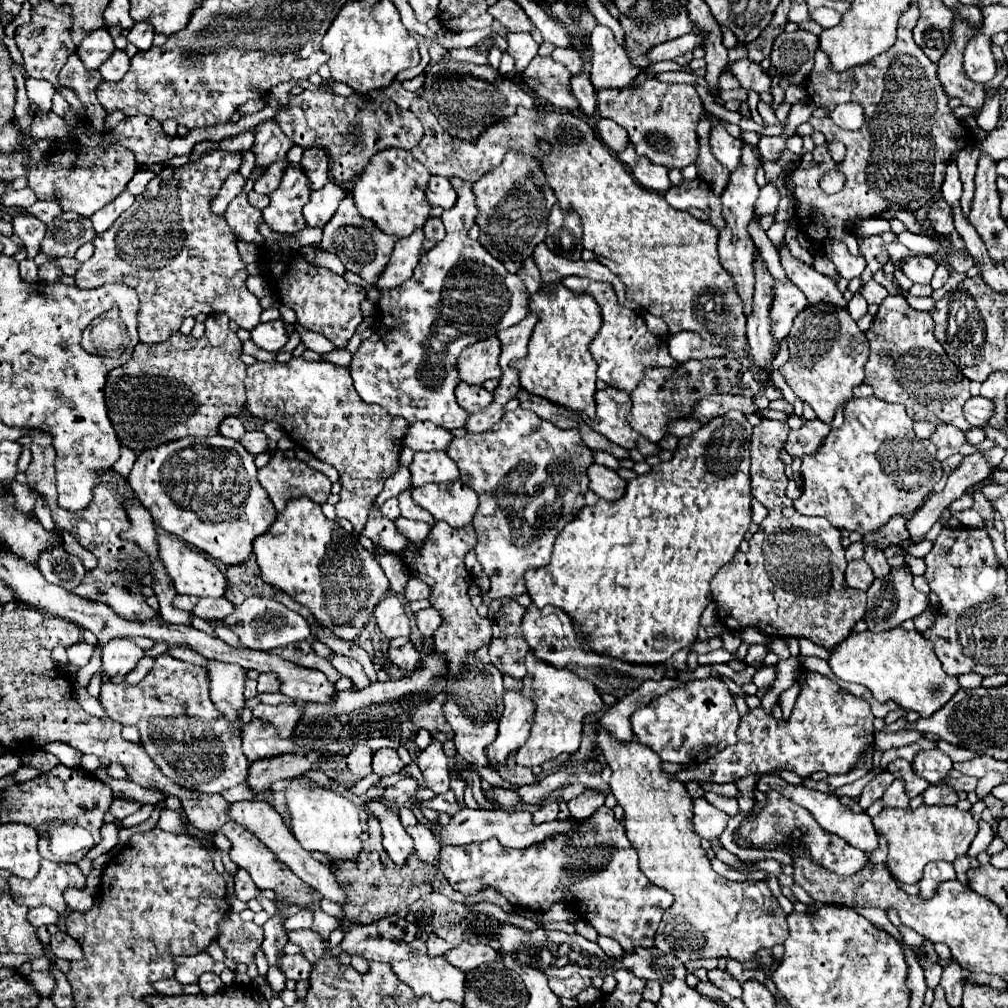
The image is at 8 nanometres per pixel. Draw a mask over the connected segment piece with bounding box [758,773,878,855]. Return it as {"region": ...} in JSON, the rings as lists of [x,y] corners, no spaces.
{"region":[[[766,773],[766,775],[760,775],[760,781],[758,781],[758,791],[780,791],[784,797],[792,799],[796,805],[808,809],[808,813],[818,821],[818,825],[832,833],[832,835],[838,835],[842,837],[848,845],[864,851],[866,855],[870,855],[876,847],[878,847],[878,835],[874,831],[874,825],[870,821],[870,817],[866,813],[854,813],[850,807],[842,805],[840,799],[836,795],[830,795],[830,793],[820,793],[820,791],[810,791],[802,785],[790,785],[786,783],[784,779],[780,779],[778,775],[772,775],[772,773]]]}

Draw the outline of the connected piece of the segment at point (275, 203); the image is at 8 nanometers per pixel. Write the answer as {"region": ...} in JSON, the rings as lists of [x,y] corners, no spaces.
{"region":[[[290,165],[284,171],[282,183],[270,193],[270,205],[262,211],[266,225],[276,233],[296,233],[304,229],[302,207],[310,199],[308,179],[300,165]]]}

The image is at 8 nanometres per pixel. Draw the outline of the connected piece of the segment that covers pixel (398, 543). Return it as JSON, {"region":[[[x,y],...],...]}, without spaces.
{"region":[[[374,505],[368,513],[368,523],[366,523],[362,535],[366,535],[376,545],[382,545],[388,553],[394,553],[394,555],[402,553],[404,545],[408,545],[406,537],[402,537],[402,533],[398,533],[396,525],[390,519],[382,517],[382,513]]]}

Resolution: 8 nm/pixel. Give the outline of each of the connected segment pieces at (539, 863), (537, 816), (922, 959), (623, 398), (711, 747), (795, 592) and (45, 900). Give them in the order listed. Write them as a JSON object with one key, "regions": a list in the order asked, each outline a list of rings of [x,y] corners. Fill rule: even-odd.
{"regions":[[[[600,807],[596,815],[588,821],[574,821],[580,825],[580,833],[574,835],[560,835],[552,841],[544,841],[540,845],[528,847],[528,849],[504,849],[496,839],[484,841],[484,843],[470,843],[470,845],[444,845],[440,851],[440,871],[450,881],[452,889],[474,895],[488,885],[498,889],[512,905],[526,905],[530,911],[544,913],[550,909],[554,901],[584,901],[586,905],[586,919],[590,917],[590,923],[596,927],[600,935],[614,937],[622,943],[622,949],[632,951],[634,947],[652,947],[654,935],[658,929],[658,923],[664,915],[664,911],[672,905],[672,895],[648,881],[648,877],[638,867],[638,855],[632,843],[628,841],[624,833],[624,825],[616,821],[614,811],[608,807]],[[578,845],[608,845],[608,847],[578,847]],[[636,943],[636,945],[632,945]]],[[[544,803],[536,813],[534,813],[534,823],[546,823],[546,821],[554,821],[558,819],[558,803]]],[[[920,945],[914,947],[914,951],[918,953],[918,963],[920,963],[920,967],[924,969],[924,975],[926,975],[926,983],[928,983],[928,987],[934,989],[934,987],[938,985],[938,981],[940,981],[940,973],[942,973],[940,963],[934,963],[934,961],[926,959],[926,953],[922,953],[922,947],[920,947]]],[[[608,387],[596,393],[596,417],[586,423],[612,443],[624,449],[636,449],[640,433],[636,433],[628,423],[630,409],[632,409],[630,395]]],[[[708,677],[702,681],[688,681],[680,689],[672,689],[656,699],[650,705],[638,709],[632,717],[632,731],[638,743],[650,747],[660,755],[664,763],[704,763],[720,749],[734,745],[738,741],[736,729],[740,715],[724,681]]],[[[762,419],[762,423],[754,427],[750,441],[752,497],[768,509],[768,517],[758,525],[758,531],[750,539],[750,551],[736,553],[734,563],[724,565],[712,579],[710,587],[718,605],[718,619],[726,629],[742,631],[746,627],[756,627],[768,637],[806,637],[830,651],[840,645],[840,641],[844,641],[852,633],[852,627],[864,617],[866,593],[850,589],[844,581],[844,569],[848,563],[844,557],[844,547],[840,543],[840,529],[832,527],[822,517],[800,515],[792,507],[792,501],[786,497],[786,473],[780,451],[786,445],[788,431],[788,423],[772,419]]],[[[42,859],[42,867],[36,879],[26,881],[20,877],[10,877],[10,893],[12,899],[20,905],[26,907],[52,907],[54,911],[58,911],[60,915],[68,909],[62,893],[68,887],[76,887],[76,889],[84,889],[86,885],[86,877],[82,875],[82,871],[76,865],[70,863],[52,863]]]]}

